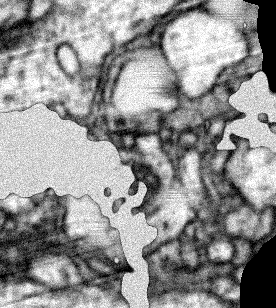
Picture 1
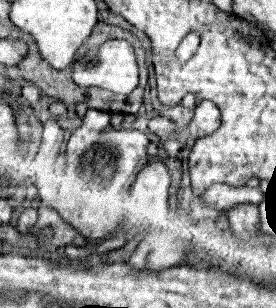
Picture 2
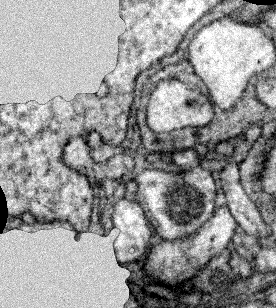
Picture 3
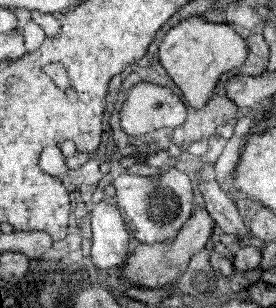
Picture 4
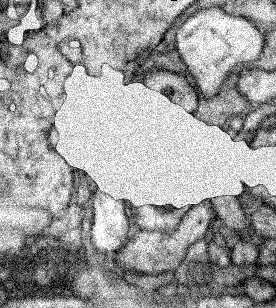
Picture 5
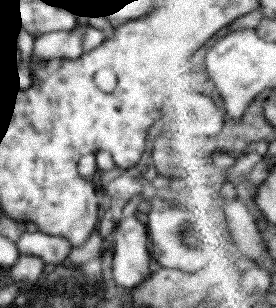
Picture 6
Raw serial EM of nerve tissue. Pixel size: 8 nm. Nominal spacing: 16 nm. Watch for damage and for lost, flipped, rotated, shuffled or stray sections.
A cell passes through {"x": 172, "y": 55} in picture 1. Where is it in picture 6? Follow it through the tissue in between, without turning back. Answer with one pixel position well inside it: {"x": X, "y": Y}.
{"x": 242, "y": 65}

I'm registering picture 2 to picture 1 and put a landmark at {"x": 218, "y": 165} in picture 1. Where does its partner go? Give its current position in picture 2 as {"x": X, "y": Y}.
{"x": 23, "y": 134}

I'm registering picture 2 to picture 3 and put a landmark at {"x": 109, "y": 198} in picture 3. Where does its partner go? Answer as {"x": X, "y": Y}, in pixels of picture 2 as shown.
{"x": 172, "y": 161}

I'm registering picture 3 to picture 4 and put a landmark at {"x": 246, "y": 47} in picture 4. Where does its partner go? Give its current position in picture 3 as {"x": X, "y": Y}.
{"x": 275, "y": 50}

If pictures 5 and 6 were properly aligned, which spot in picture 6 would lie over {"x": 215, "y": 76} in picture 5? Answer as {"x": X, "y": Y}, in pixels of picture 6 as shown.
{"x": 243, "y": 99}

